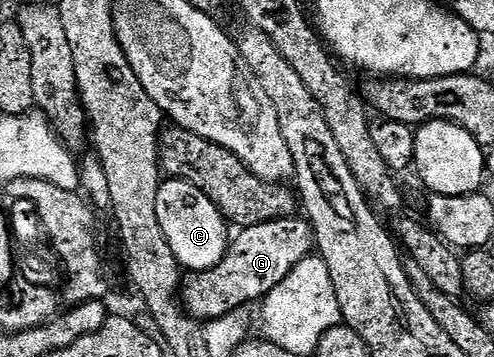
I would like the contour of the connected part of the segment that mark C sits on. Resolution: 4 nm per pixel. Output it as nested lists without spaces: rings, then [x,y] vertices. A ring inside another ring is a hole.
[[[178,180],[164,181],[157,192],[157,220],[161,220],[161,232],[165,232],[165,240],[169,240],[169,248],[173,248],[180,267],[191,272],[208,270],[226,256],[229,245],[228,223],[213,204],[213,200],[209,200],[209,196],[205,196],[205,192],[201,192],[193,184]]]

